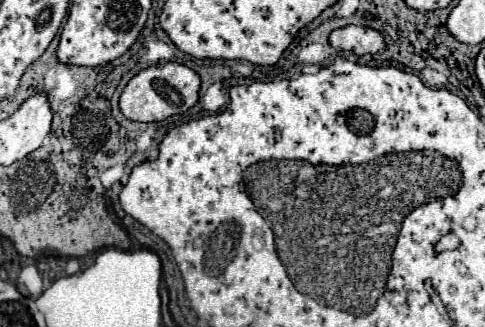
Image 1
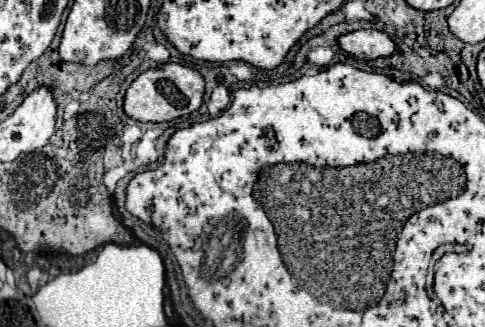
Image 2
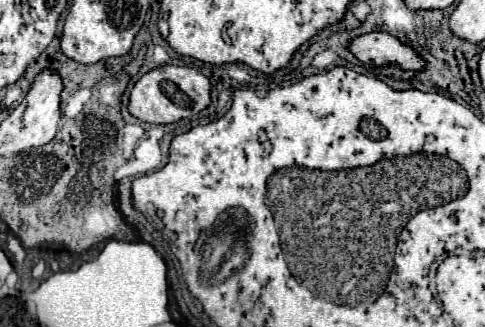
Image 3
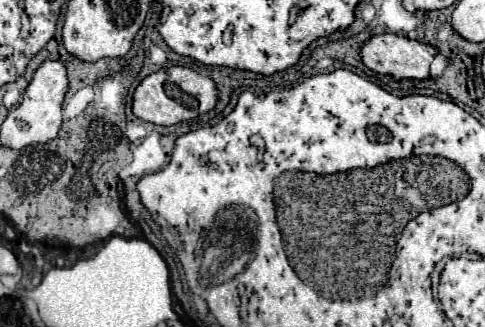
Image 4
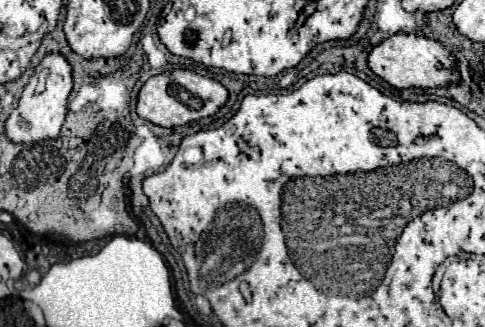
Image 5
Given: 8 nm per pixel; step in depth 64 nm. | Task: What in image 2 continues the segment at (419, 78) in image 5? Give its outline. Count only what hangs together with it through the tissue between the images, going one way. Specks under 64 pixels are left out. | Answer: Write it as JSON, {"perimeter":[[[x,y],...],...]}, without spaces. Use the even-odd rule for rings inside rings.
{"perimeter":[[[354,30],[336,38],[336,44],[358,58],[376,60],[380,56],[390,56],[394,52],[394,42],[388,34],[380,30]]]}

